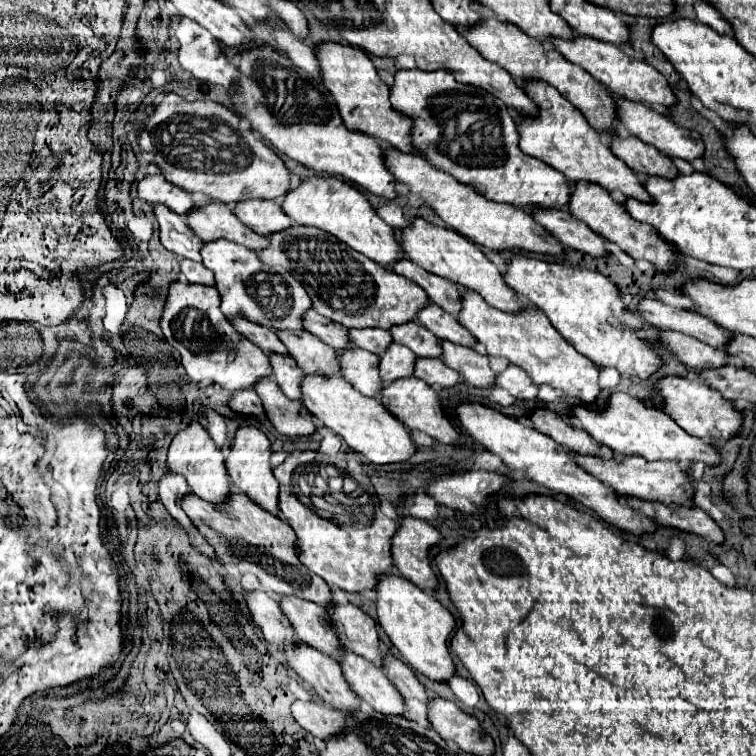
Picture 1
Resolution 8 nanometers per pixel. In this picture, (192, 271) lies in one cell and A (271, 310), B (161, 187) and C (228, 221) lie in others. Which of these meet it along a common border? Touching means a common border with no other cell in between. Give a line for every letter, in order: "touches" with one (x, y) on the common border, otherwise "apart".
A: touches (211, 270)
B: apart
C: apart

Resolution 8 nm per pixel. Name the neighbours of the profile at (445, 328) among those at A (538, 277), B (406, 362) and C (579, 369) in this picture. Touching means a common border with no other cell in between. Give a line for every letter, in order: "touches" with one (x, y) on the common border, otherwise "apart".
A: apart
B: apart
C: touches (468, 330)

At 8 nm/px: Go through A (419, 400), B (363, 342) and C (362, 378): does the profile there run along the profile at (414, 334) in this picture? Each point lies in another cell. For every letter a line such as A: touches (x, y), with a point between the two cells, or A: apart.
A: apart
B: touches (391, 335)
C: apart

